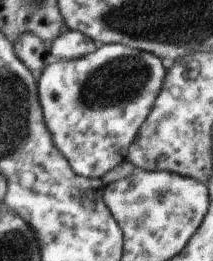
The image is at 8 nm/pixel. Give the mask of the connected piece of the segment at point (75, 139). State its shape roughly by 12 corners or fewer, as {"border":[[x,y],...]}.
{"border":[[120,43],[41,70],[78,176],[126,160],[167,69]]}

